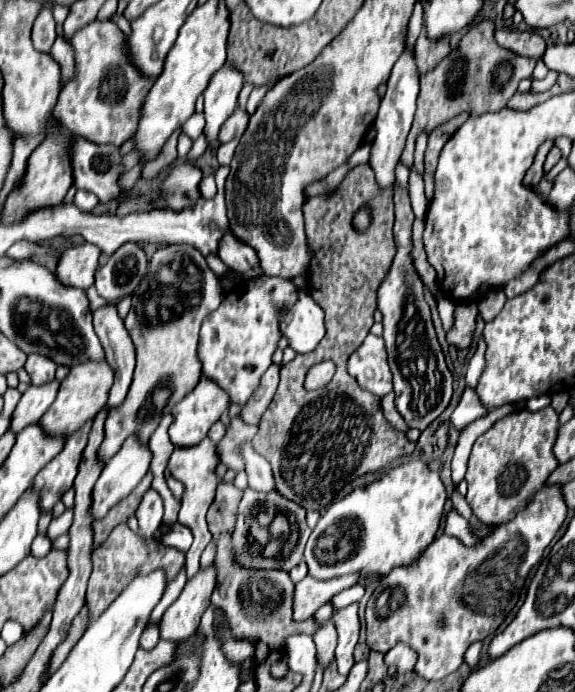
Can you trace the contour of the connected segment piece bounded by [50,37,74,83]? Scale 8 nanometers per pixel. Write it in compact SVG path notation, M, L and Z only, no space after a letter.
M58 37L50 49L50 55L54 55L54 59L58 59L58 63L62 63L62 81L66 83L66 79L70 79L70 75L74 71L74 49L72 49L72 45L66 39Z

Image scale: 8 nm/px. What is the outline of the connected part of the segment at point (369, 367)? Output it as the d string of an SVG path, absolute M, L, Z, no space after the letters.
M368 335L364 343L350 355L348 373L358 381L358 385L378 397L392 391L392 373L386 361L384 339Z

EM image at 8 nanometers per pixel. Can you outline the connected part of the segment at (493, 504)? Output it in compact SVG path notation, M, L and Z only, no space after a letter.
M552 407L540 411L518 409L498 419L484 435L476 439L466 471L466 501L480 521L488 525L502 525L514 519L520 507L530 503L534 493L558 467L558 459L552 451L558 437L558 427L558 413Z

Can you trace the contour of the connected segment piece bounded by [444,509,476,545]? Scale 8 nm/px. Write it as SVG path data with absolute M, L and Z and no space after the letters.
M452 509L445 516L445 534L460 537L464 543L472 545L472 541L476 541L476 535L470 533L470 525L468 521L460 516L455 509Z

